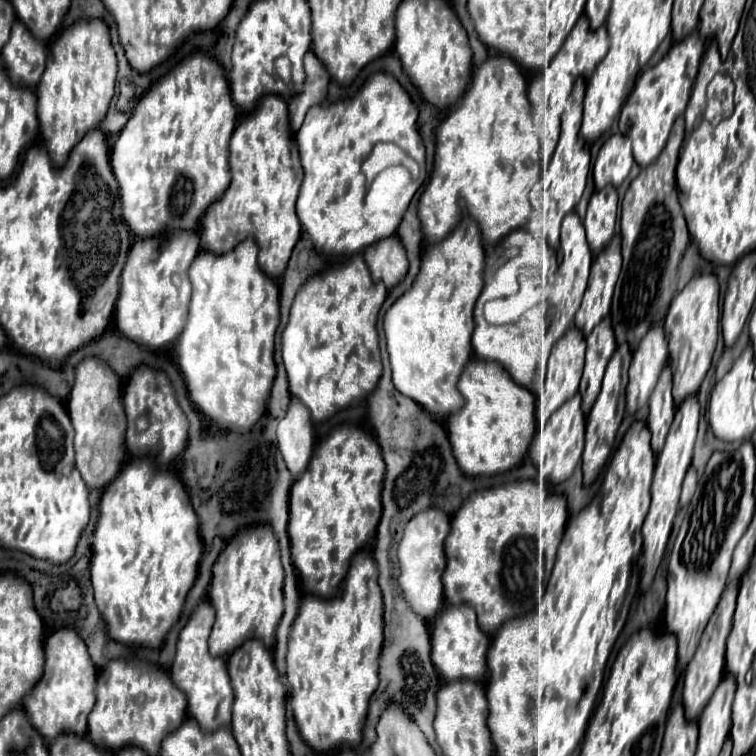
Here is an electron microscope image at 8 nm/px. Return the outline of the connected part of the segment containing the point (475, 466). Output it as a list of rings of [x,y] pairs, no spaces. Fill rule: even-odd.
[[[472,357],[460,375],[458,391],[464,397],[464,405],[448,417],[446,429],[454,457],[458,459],[462,471],[474,477],[474,475],[496,475],[500,471],[516,467],[524,459],[530,439],[536,432],[536,395],[532,391],[532,386],[526,388],[516,385],[510,375],[506,375],[502,367],[498,367],[498,363]]]

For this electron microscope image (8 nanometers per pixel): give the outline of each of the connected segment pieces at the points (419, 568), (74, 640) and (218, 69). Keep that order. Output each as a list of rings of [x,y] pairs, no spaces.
[[[428,507],[408,521],[404,537],[398,545],[398,559],[402,567],[400,587],[414,613],[418,613],[428,623],[432,623],[432,619],[436,617],[436,613],[442,609],[444,603],[442,571],[446,569],[446,557],[442,555],[442,543],[448,533],[450,533],[450,517],[438,507]]]
[[[62,627],[46,639],[44,651],[44,675],[24,697],[22,707],[30,723],[34,723],[34,727],[46,741],[52,741],[62,731],[74,731],[76,735],[84,735],[88,729],[88,715],[94,707],[96,687],[96,665],[88,655],[86,643],[74,627]]]
[[[202,51],[184,57],[142,95],[112,147],[112,171],[120,185],[122,217],[138,237],[198,227],[208,205],[230,185],[228,145],[236,129],[236,119],[238,109],[234,107],[224,69]]]

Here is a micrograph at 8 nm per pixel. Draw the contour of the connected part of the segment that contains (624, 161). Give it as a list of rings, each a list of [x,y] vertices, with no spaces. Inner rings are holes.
[[[622,133],[610,135],[606,143],[600,147],[596,163],[594,163],[594,183],[596,189],[602,189],[606,185],[618,187],[630,173],[634,159],[630,149],[630,139]]]

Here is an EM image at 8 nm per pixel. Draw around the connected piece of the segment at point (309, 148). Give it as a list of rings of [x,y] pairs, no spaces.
[[[374,73],[370,75],[364,85],[346,99],[334,101],[334,103],[322,103],[310,107],[306,113],[306,119],[302,127],[294,135],[298,149],[300,149],[300,161],[304,167],[304,183],[300,189],[300,197],[296,203],[298,217],[302,223],[302,229],[306,235],[310,235],[314,247],[318,247],[318,253],[332,253],[332,255],[352,255],[360,249],[366,249],[374,239],[382,239],[386,235],[394,235],[398,229],[398,223],[378,223],[378,225],[368,225],[370,219],[380,219],[380,217],[370,217],[364,211],[364,195],[366,195],[366,177],[360,171],[362,161],[370,155],[376,143],[386,141],[386,143],[396,143],[406,155],[410,155],[422,169],[422,175],[418,183],[422,185],[424,181],[424,171],[426,171],[426,159],[424,159],[424,143],[418,133],[418,105],[412,101],[408,91],[398,83],[398,79],[390,73]]]

